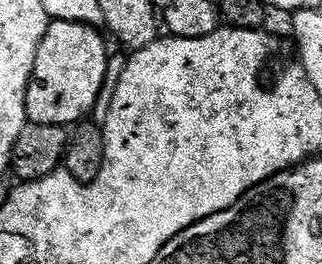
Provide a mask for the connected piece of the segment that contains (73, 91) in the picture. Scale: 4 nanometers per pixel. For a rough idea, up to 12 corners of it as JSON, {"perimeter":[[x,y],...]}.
{"perimeter":[[48,25],[27,85],[28,123],[70,128],[107,78],[96,27]]}

